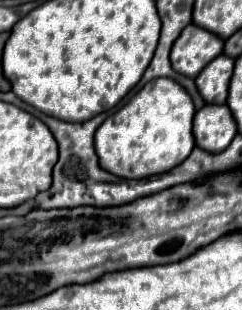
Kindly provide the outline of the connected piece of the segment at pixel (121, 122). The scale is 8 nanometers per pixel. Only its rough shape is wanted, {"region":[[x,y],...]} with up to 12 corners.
{"region":[[153,79],[95,133],[125,179],[171,171],[195,147],[195,105]]}

